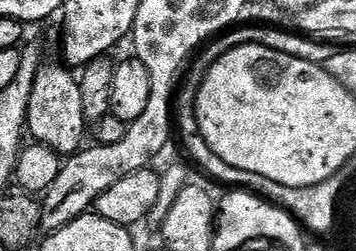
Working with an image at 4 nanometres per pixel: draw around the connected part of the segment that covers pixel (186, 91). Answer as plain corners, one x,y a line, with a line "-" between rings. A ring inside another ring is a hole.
238,26
237,28
219,35
215,40
207,43
205,47
193,57
182,74
182,80
175,96
175,123
177,126
177,133
180,133
181,141
186,151
203,170
221,179
227,179
230,176
233,177
235,172
232,167
229,167
212,149
210,149
207,143
203,141
201,134
198,133
197,114
194,111
194,103
197,100
198,91
203,85
203,81
206,80
211,65
213,65
219,57
223,56
224,53
227,53
233,48
238,48
239,45
261,44
264,47
275,49
276,51
284,51
287,47
284,35
275,29
265,31
261,27
240,27
241,26

